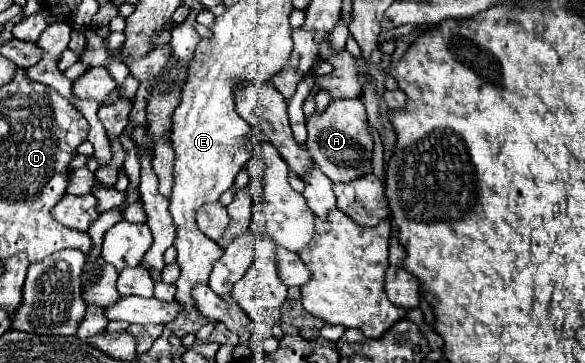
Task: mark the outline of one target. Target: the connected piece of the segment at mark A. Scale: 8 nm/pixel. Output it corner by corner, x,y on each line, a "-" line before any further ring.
360,99
330,101
322,113
306,117
306,127
310,157
330,181
352,181
372,173
372,137
366,129
366,109

